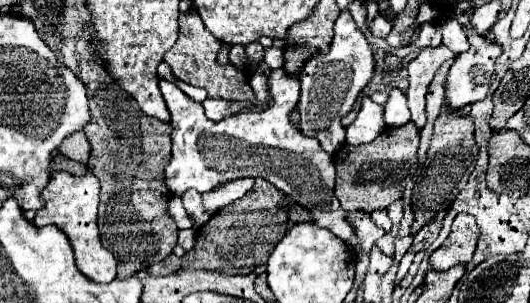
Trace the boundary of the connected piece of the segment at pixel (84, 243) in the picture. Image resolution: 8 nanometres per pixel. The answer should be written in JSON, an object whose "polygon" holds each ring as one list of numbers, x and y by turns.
{"polygon":[[89,171,81,177,73,177,69,173,55,173,47,187,41,193,45,205,35,213,33,225,35,227,45,227,45,225,55,225,59,227,75,253,75,263,81,269,85,277,89,277,95,283,111,283,117,277,117,261,113,253,109,253,99,239,99,229,97,229,97,205,99,205,99,181,95,175]]}

